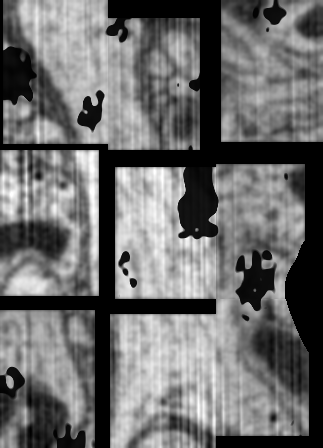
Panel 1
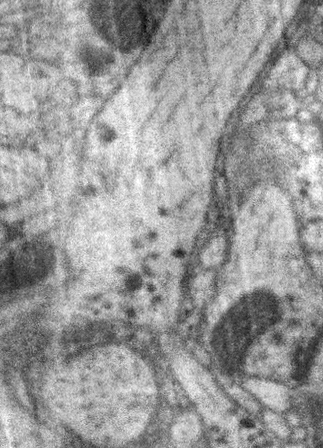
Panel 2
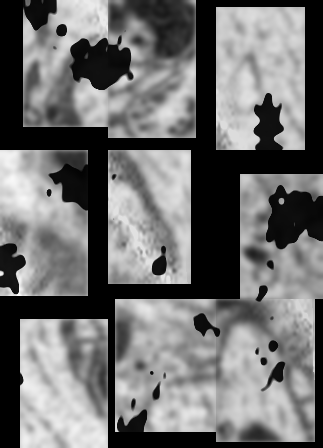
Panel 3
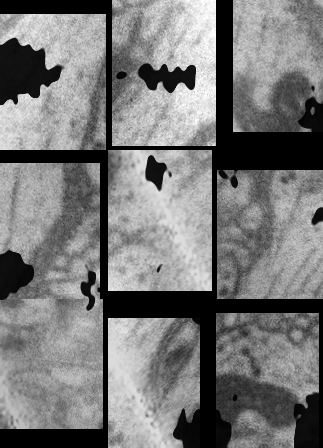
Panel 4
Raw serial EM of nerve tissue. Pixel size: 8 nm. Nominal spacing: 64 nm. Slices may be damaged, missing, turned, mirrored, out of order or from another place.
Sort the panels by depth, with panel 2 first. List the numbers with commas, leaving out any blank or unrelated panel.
2, 3, 1, 4

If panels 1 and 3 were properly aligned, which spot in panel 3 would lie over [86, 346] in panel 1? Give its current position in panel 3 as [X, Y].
[310, 397]

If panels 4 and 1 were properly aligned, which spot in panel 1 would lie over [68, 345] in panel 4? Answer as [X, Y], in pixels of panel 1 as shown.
[247, 64]

